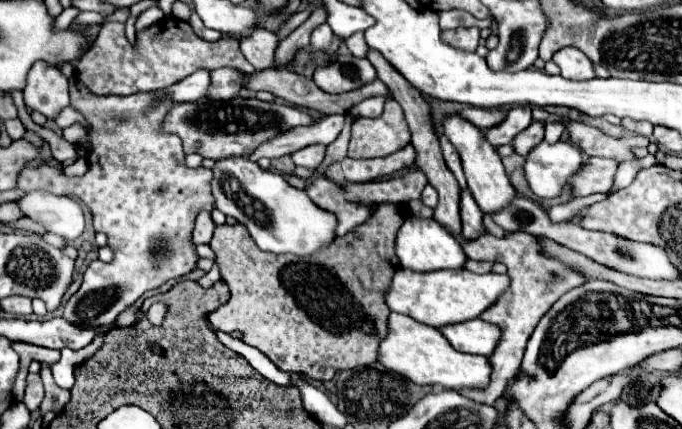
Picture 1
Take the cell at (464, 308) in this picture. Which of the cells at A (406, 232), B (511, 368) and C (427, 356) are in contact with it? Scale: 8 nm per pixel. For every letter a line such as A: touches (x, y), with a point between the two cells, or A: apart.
A: touches (432, 270)
B: touches (499, 296)
C: touches (415, 319)

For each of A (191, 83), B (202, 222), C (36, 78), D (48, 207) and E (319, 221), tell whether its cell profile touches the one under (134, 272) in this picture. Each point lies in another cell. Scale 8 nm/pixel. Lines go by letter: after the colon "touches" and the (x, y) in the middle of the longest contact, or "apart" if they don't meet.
A: touches (170, 96)
B: touches (193, 224)
C: touches (68, 91)
D: touches (58, 194)
E: touches (211, 189)

